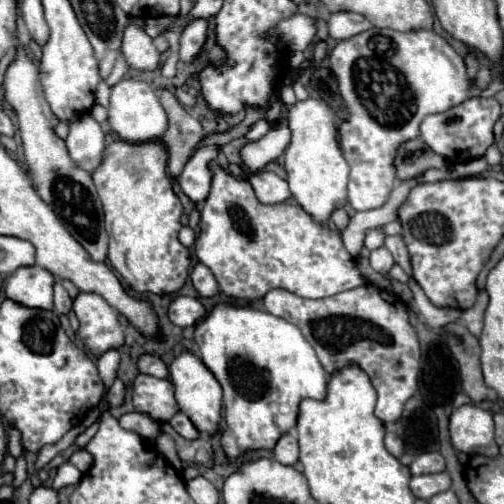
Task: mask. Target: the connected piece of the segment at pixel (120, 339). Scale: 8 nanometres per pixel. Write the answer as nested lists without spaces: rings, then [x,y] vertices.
[[[80,292],[74,298],[72,310],[80,320],[78,336],[94,356],[124,344],[124,330],[120,326],[118,312],[102,296]]]

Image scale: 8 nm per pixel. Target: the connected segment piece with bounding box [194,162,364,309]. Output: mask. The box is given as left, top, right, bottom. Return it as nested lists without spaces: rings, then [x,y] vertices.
[[[210,162],[210,168],[214,174],[212,190],[204,200],[200,236],[194,250],[198,260],[212,270],[226,298],[246,300],[260,309],[262,298],[274,288],[318,300],[364,284],[354,258],[346,252],[334,226],[316,222],[294,196],[280,204],[262,204],[248,180],[230,176],[216,162]]]

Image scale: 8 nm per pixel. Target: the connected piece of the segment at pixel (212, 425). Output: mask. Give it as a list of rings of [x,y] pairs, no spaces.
[[[188,350],[180,352],[170,364],[170,380],[176,388],[176,402],[180,410],[190,416],[190,420],[200,432],[216,432],[222,410],[222,386],[218,384],[214,374],[204,366],[204,362]]]

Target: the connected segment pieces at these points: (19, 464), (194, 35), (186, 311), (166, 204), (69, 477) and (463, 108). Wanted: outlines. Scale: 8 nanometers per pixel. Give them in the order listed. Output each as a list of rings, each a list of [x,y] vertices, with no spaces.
[[[20,456],[20,458],[16,458],[16,470],[14,470],[14,488],[18,488],[22,482],[26,480],[26,460],[24,460],[24,456]]]
[[[192,18],[180,34],[180,60],[182,62],[192,62],[196,54],[200,52],[204,40],[206,40],[208,24],[204,18]]]
[[[178,296],[172,300],[168,308],[168,318],[178,328],[190,328],[196,326],[206,316],[206,308],[198,298],[190,296]]]
[[[116,140],[106,146],[102,164],[92,172],[110,236],[108,262],[116,274],[140,294],[152,292],[164,296],[178,292],[190,268],[190,252],[178,240],[182,204],[166,176],[166,160],[166,146],[158,140],[136,144]]]
[[[66,462],[58,468],[58,474],[56,474],[56,478],[54,478],[52,486],[54,486],[56,490],[60,490],[60,488],[64,488],[64,486],[78,484],[78,482],[80,482],[80,478],[82,478],[82,472],[80,472],[80,470],[70,462]]]
[[[468,98],[466,102],[424,118],[420,126],[420,140],[430,146],[434,154],[444,156],[450,164],[462,164],[470,158],[482,158],[494,144],[494,124],[500,118],[500,104],[494,98]]]

